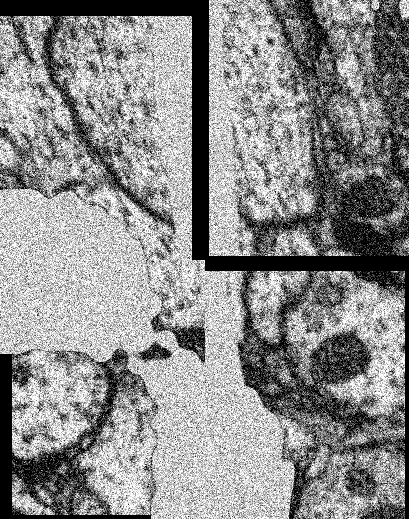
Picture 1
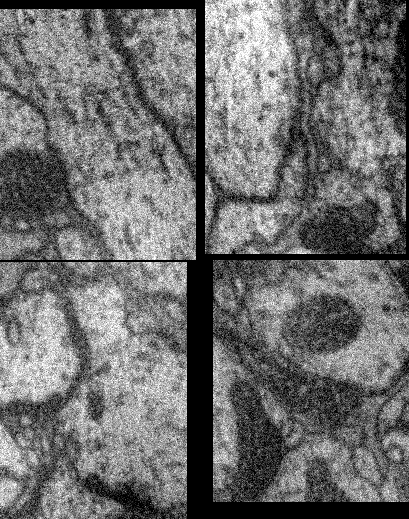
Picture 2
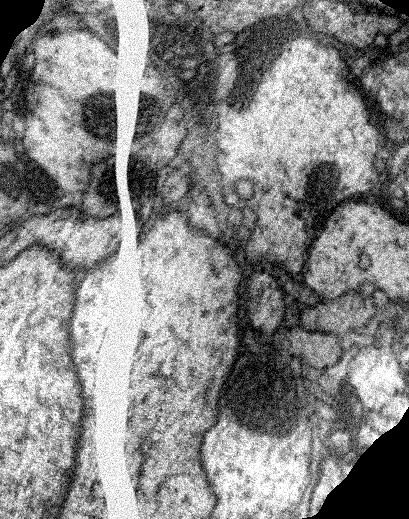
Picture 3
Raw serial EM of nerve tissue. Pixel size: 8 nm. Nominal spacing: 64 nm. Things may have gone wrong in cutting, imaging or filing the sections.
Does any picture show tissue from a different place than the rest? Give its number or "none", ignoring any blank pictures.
none

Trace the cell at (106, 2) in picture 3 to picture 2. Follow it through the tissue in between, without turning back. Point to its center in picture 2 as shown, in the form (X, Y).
(390, 414)

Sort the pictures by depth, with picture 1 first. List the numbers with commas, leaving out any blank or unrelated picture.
1, 2, 3

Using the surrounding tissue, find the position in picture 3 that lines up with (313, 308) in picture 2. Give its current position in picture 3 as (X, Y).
(110, 131)

